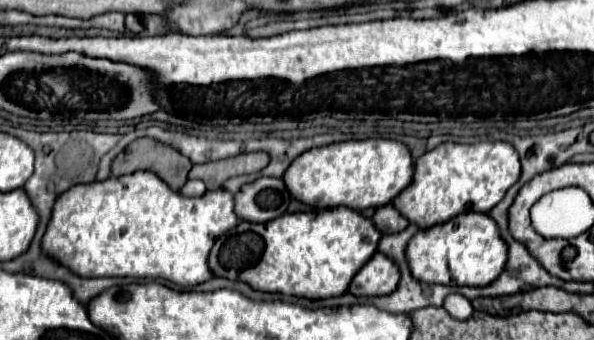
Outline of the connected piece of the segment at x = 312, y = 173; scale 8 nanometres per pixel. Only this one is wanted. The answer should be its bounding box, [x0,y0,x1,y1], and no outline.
[282,138,414,210]

